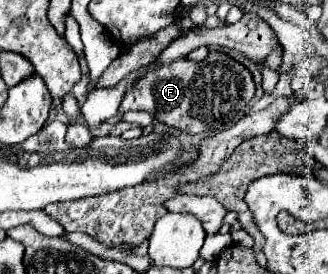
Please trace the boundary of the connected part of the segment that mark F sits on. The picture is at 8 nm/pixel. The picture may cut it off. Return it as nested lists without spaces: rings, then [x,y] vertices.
[[[211,50],[203,62],[179,60],[169,66],[149,70],[121,102],[119,112],[147,110],[167,126],[179,128],[187,134],[201,134],[217,130],[227,124],[233,126],[247,112],[251,96],[255,94],[255,82],[251,72],[225,52]]]

